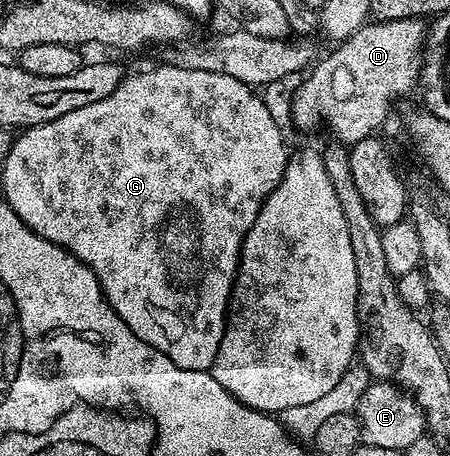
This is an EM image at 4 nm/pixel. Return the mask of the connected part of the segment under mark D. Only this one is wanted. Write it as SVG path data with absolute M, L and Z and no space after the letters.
M420 18L365 23L344 42L334 47L329 56L321 61L318 59L308 71L309 76L298 86L291 102L291 118L294 124L301 130L311 130L323 118L331 118L331 130L340 145L350 146L359 140L372 137L386 120L393 102L418 87L426 33L426 21Z

